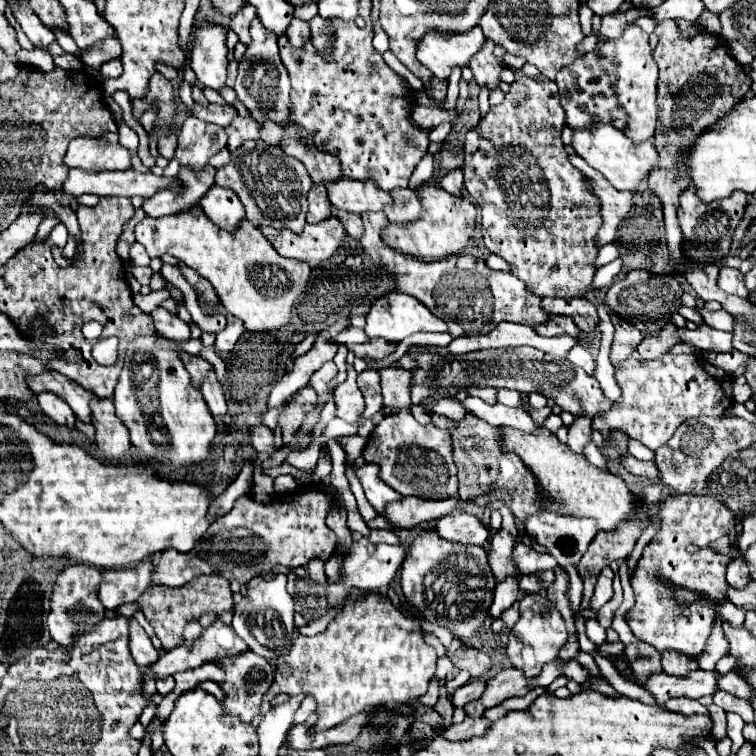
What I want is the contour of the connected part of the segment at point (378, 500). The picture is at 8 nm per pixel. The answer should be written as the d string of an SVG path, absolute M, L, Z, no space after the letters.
M366 463L362 469L356 469L356 475L364 487L366 499L370 501L370 505L376 509L376 513L384 513L388 503L400 501L402 497L392 491L380 477L378 477L378 467L372 463Z

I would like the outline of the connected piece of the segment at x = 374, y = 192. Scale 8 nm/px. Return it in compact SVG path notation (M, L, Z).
M340 179L340 183L326 185L330 203L348 213L368 213L382 211L386 205L392 205L392 197L386 191L380 191L374 183L360 183L352 179Z

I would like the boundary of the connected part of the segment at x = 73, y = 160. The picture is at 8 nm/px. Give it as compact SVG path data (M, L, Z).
M74 139L68 145L64 163L68 169L84 169L88 173L126 171L130 169L130 153L120 145L100 145L98 139Z

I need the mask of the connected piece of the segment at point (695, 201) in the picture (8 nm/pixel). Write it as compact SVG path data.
M688 187L680 195L680 207L678 207L678 219L684 233L686 255L700 263L714 263L716 257L728 255L734 227L740 223L746 205L748 195L744 191L734 191L728 199L720 199L716 203L702 203L696 193L696 187Z

